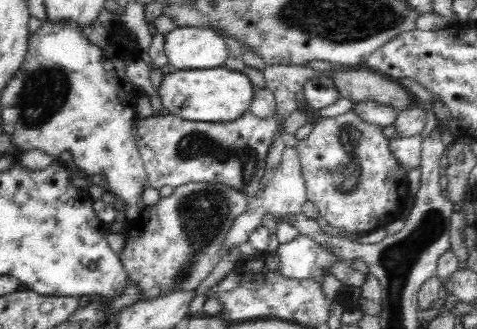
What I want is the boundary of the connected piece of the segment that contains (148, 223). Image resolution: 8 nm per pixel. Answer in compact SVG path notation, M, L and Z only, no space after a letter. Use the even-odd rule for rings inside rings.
M188 182L183 186L175 187L172 194L167 197L161 197L156 204L147 205L139 211L138 217L129 222L127 231L123 237L125 244L121 252L119 252L119 259L123 263L123 267L128 275L128 279L137 282L136 284L143 292L141 299L150 299L151 297L159 296L160 294L167 294L171 291L193 290L196 289L213 271L213 268L217 266L217 263L221 260L223 254L221 252L222 244L224 243L227 231L234 223L234 220L241 216L241 214L247 211L250 206L250 199L247 198L247 194L243 193L243 190L235 189L231 185L225 185L225 183L218 182Z

